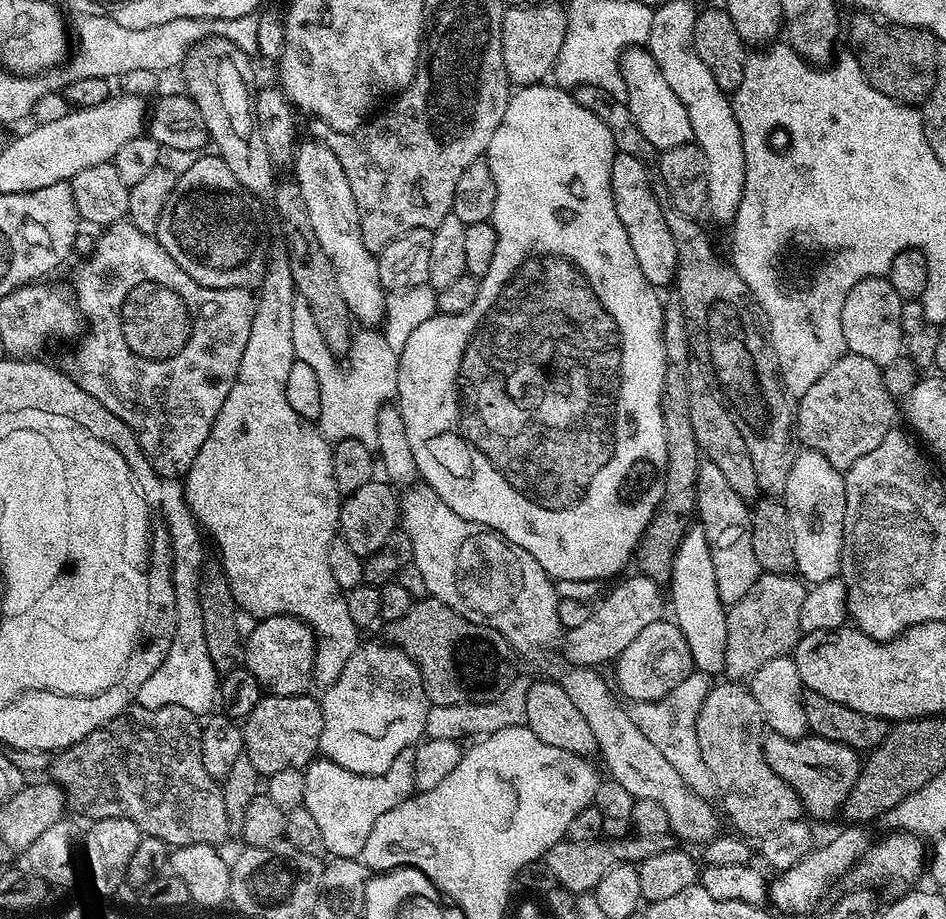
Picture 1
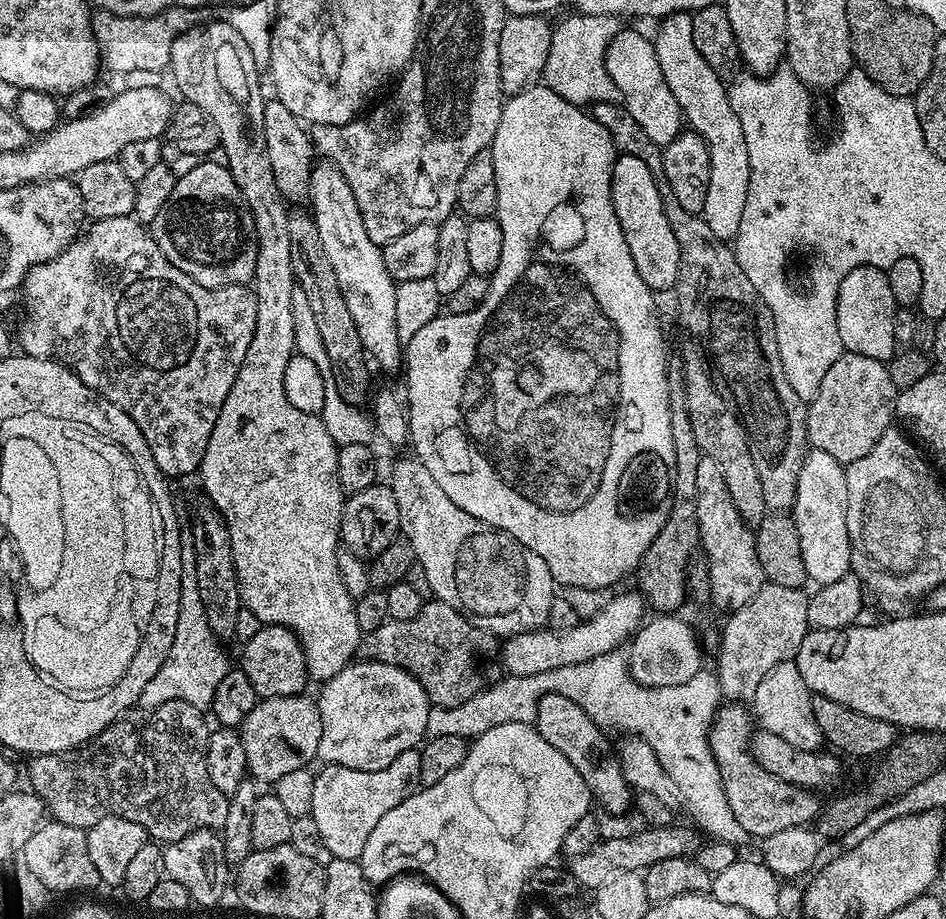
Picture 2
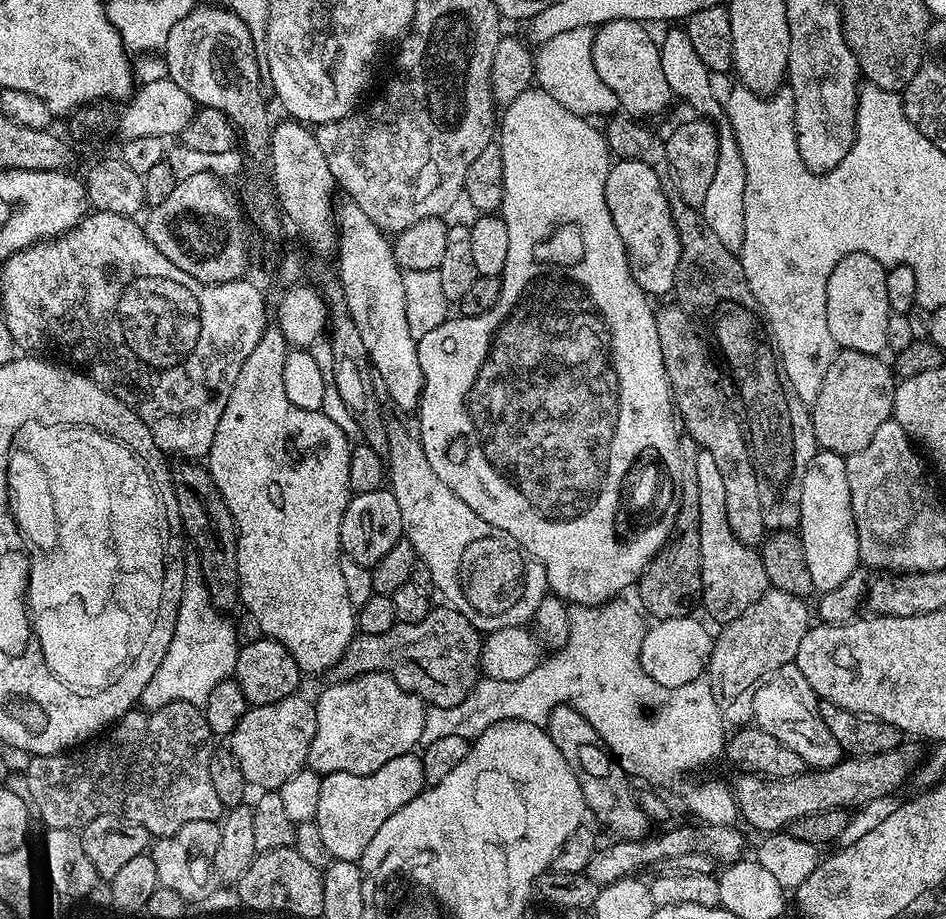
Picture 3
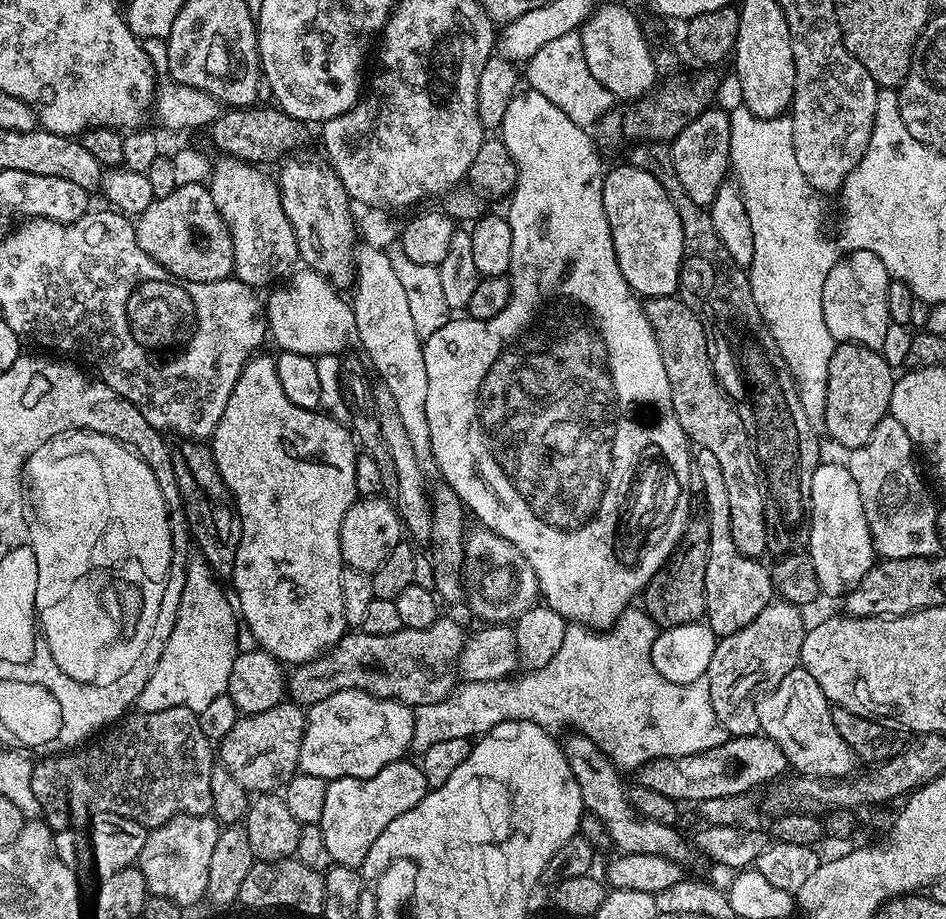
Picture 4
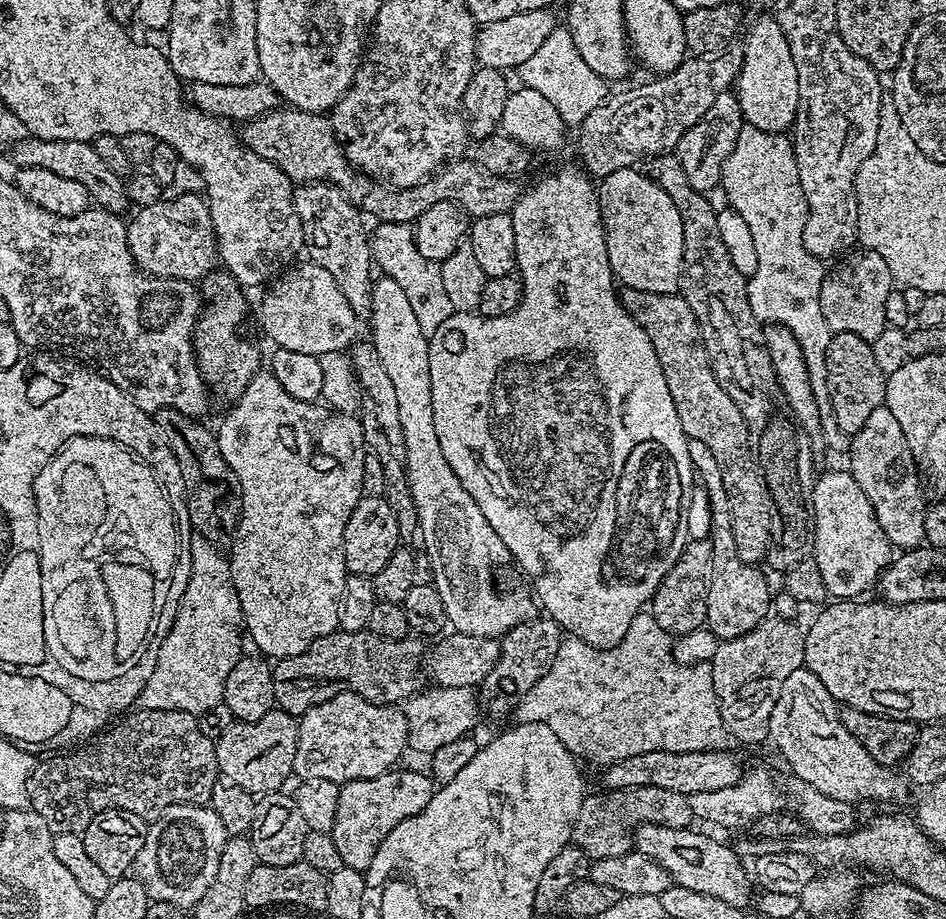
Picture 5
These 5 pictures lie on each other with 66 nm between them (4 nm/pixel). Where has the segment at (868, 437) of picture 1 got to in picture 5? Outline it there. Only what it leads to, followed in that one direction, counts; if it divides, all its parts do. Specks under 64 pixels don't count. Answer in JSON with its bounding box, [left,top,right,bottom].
[826,333,886,434]

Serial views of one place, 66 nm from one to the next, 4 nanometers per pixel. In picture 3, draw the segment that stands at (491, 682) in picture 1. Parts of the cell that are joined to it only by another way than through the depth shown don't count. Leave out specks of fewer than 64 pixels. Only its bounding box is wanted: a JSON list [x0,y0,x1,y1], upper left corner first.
[332,606,482,708]

